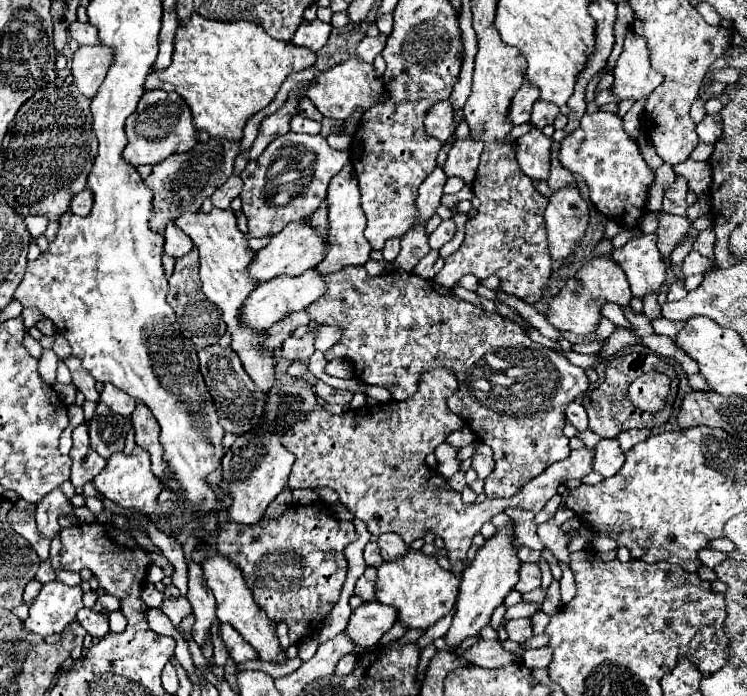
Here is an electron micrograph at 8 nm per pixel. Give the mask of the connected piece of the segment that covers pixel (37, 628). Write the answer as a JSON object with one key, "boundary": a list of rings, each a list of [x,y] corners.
{"boundary":[[[61,581],[45,583],[29,609],[29,617],[23,621],[25,629],[41,637],[61,633],[75,621],[75,613],[83,607],[81,595],[83,591],[79,585],[71,587]]]}

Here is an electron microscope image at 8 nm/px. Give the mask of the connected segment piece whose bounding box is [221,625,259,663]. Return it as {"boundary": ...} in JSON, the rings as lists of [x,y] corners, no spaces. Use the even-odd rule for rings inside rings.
{"boundary":[[[221,625],[221,639],[225,641],[229,657],[235,663],[259,659],[255,649],[251,649],[251,645],[247,645],[247,641],[243,641],[243,637],[239,637],[239,633],[235,633],[235,629],[231,629],[231,625]]]}

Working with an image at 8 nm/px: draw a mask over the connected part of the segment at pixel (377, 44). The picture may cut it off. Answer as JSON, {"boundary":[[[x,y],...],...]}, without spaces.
{"boundary":[[[379,35],[379,37],[365,37],[359,45],[357,45],[357,57],[367,61],[367,63],[373,63],[373,59],[385,49],[385,43],[387,43],[387,35]]]}

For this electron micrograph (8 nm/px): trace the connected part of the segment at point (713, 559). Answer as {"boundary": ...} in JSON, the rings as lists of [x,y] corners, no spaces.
{"boundary":[[[705,549],[701,555],[699,555],[699,559],[701,559],[701,563],[703,565],[707,565],[707,567],[715,567],[715,565],[721,565],[723,561],[727,561],[729,557],[725,555],[725,553],[721,553],[721,551],[715,551],[715,549]]]}

